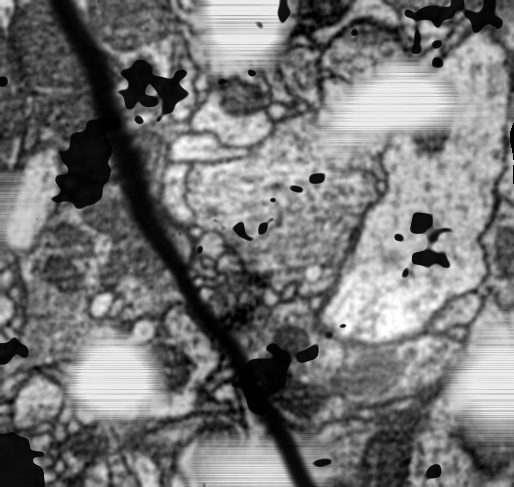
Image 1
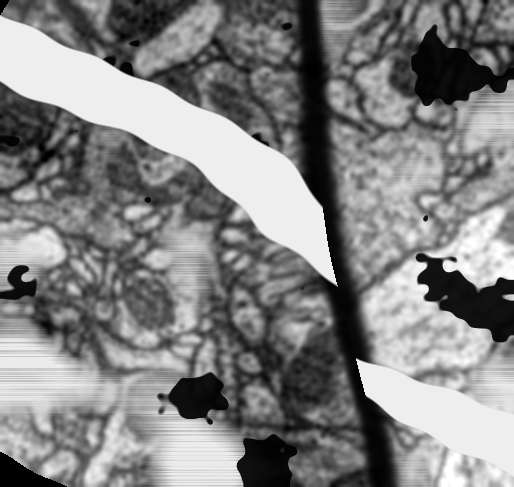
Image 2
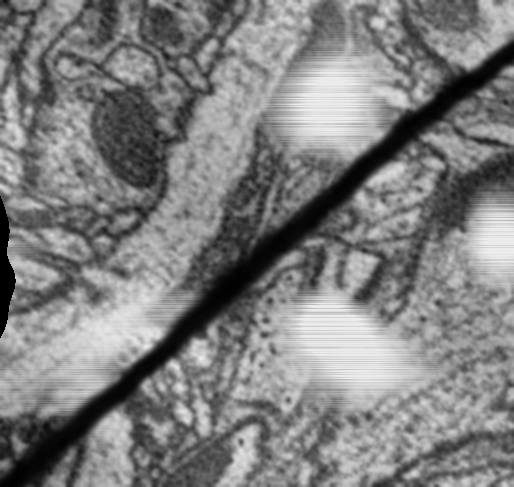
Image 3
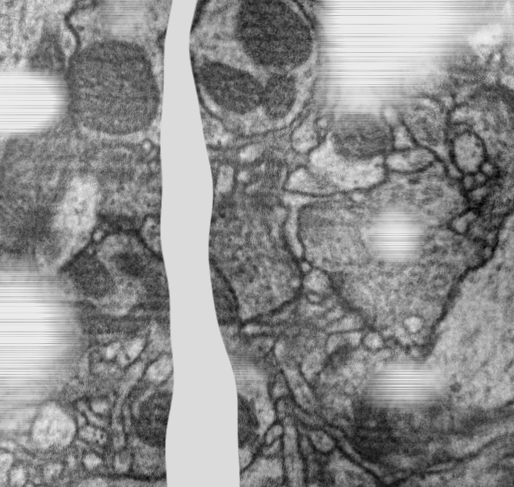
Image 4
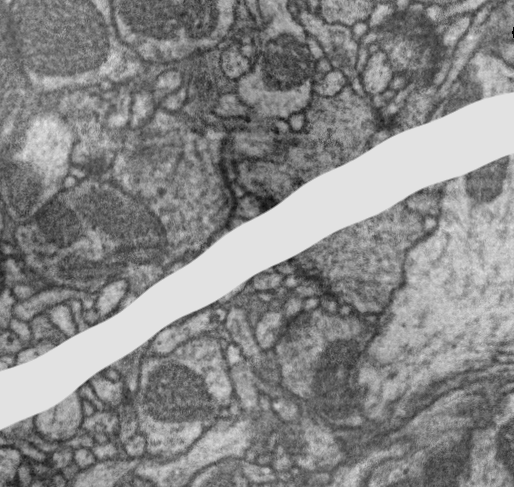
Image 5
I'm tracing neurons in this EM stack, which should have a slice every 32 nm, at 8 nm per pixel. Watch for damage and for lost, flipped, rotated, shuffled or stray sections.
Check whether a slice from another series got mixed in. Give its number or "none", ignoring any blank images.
3

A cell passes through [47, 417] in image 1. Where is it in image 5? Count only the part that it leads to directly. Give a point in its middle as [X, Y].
[58, 415]

